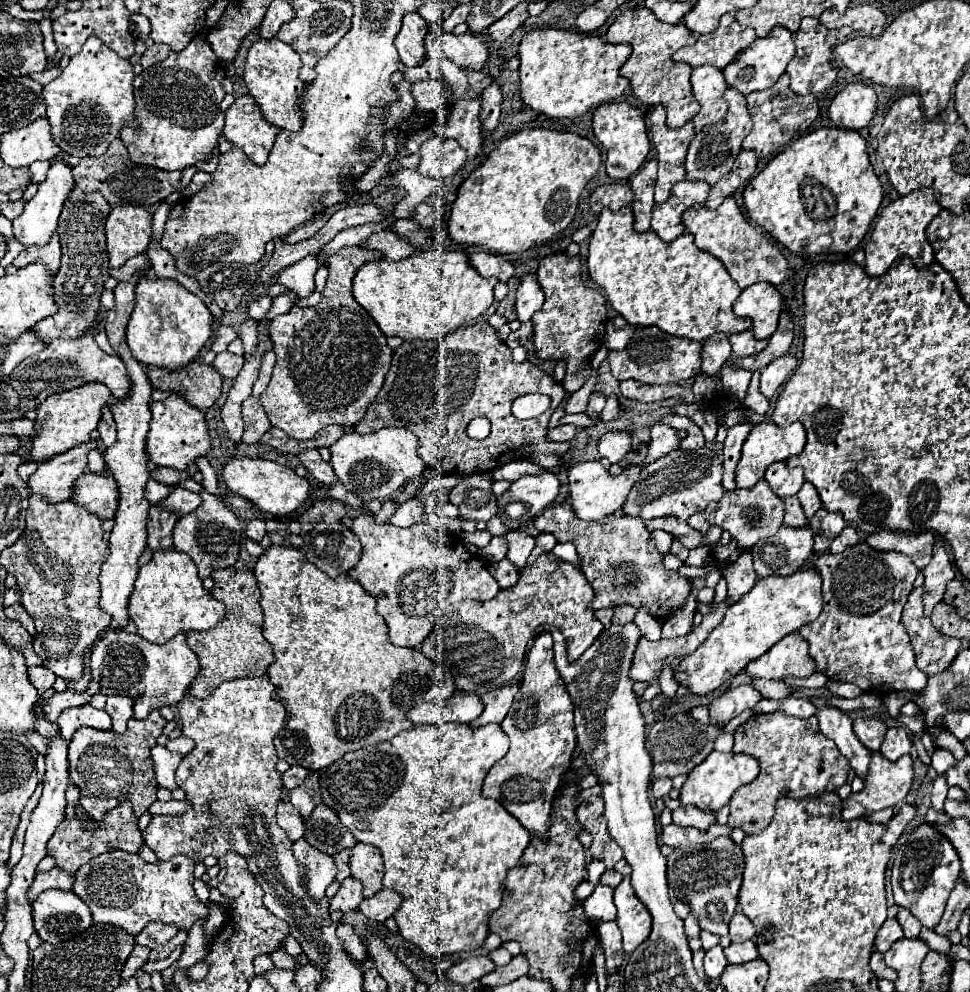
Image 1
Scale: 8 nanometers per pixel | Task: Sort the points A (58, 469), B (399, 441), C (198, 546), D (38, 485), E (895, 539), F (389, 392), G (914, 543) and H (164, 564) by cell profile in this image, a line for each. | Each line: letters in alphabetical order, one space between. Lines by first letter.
A D
B
C
E G
F
H

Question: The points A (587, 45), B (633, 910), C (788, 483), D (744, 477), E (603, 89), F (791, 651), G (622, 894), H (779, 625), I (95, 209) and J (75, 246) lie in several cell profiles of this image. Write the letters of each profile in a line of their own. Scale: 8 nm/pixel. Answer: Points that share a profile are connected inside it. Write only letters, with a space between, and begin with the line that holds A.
A E
B G
C
D
F
H
I J

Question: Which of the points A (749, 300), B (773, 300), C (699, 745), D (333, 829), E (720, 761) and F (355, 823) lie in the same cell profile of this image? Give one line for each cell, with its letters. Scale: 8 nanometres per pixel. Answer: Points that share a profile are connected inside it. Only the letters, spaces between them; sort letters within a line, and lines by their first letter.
A B
C
D
E
F

